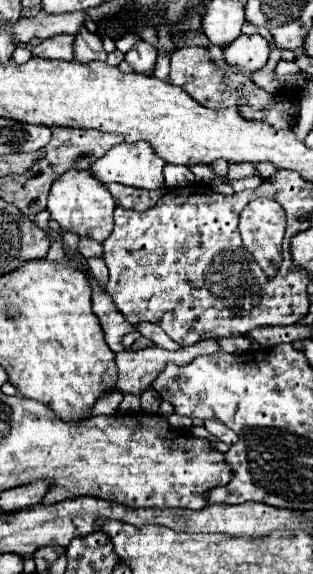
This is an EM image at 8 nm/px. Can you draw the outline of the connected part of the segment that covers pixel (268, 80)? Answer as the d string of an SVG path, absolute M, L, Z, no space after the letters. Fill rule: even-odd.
M272 45L270 59L268 59L266 67L252 75L252 81L254 81L256 85L260 85L264 91L270 91L270 93L276 93L276 91L280 89L280 77L274 73L276 63L280 61L280 51L282 51L282 49L278 49L278 47L274 47L274 45Z

